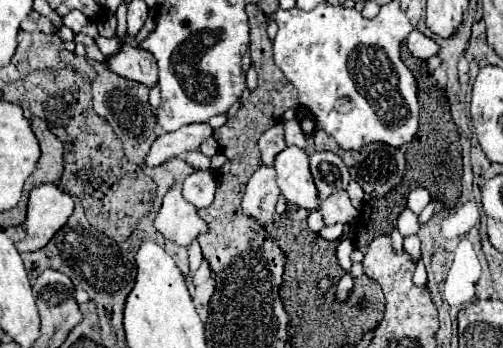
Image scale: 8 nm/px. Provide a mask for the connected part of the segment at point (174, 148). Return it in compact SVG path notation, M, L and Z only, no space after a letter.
M208 123L186 125L174 133L164 133L152 143L146 155L146 167L158 167L172 157L178 157L186 151L194 151L210 135L212 135L212 127Z

